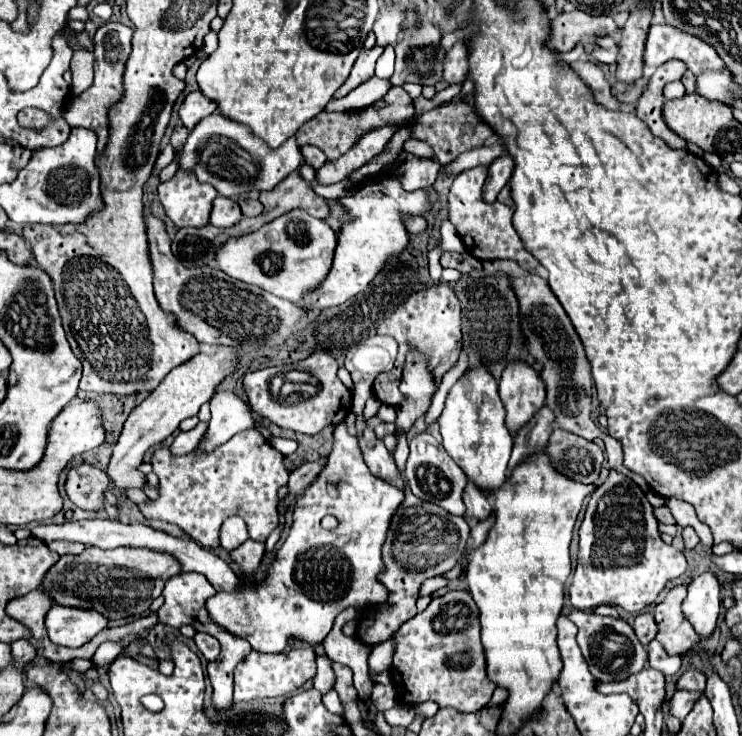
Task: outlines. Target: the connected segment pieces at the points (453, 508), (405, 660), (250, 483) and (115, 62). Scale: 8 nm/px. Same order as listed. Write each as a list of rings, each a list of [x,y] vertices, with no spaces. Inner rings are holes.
[[[421,432],[411,440],[409,446],[411,446],[411,452],[409,452],[407,466],[405,466],[405,478],[407,478],[411,492],[421,500],[427,500],[427,502],[433,502],[445,508],[449,514],[463,516],[465,504],[461,500],[461,494],[467,486],[467,478],[463,470],[453,462],[453,458],[445,452],[443,444],[437,442],[429,432]]]
[[[457,590],[449,592],[441,598],[433,598],[423,614],[417,614],[417,620],[411,618],[401,624],[397,632],[397,648],[393,656],[393,684],[397,686],[399,700],[405,704],[433,700],[439,708],[455,708],[457,712],[477,712],[481,710],[495,686],[485,678],[485,656],[479,640],[479,622],[477,622],[477,606],[469,592]],[[449,602],[463,602],[471,608],[471,624],[463,630],[453,630],[447,634],[437,634],[433,630],[433,616],[439,614]]]
[[[257,430],[235,434],[213,454],[171,456],[169,448],[155,450],[153,472],[159,478],[159,498],[151,504],[141,504],[145,518],[163,520],[185,530],[203,546],[219,546],[219,528],[229,516],[241,516],[247,522],[249,538],[265,542],[277,528],[279,488],[287,484],[289,470],[285,456],[277,452]]]
[[[105,22],[103,26],[97,28],[95,36],[93,36],[93,54],[95,54],[95,80],[93,86],[87,88],[81,96],[77,96],[73,100],[73,104],[67,108],[67,112],[63,114],[63,120],[75,128],[75,126],[83,126],[89,128],[97,134],[99,140],[99,150],[105,148],[105,138],[107,138],[107,108],[111,106],[111,102],[115,102],[117,98],[121,98],[123,94],[123,86],[121,86],[121,74],[125,70],[125,58],[129,58],[129,46],[131,46],[131,34],[133,30],[129,26],[125,26],[123,22]]]

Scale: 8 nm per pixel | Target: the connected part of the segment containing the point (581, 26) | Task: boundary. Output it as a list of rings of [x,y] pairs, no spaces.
[[[579,10],[561,12],[551,20],[551,38],[549,46],[557,52],[569,52],[583,38],[597,38],[603,34],[617,36],[621,28],[615,24],[613,16],[591,16]]]

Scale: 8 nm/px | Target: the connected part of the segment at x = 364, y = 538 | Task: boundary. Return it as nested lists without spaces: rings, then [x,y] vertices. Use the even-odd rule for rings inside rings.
[[[345,420],[335,426],[333,435],[333,452],[327,458],[327,466],[317,476],[317,480],[301,494],[301,498],[297,498],[293,526],[285,544],[277,552],[277,560],[269,566],[267,578],[257,582],[255,590],[247,590],[239,582],[239,590],[217,592],[215,596],[205,600],[209,618],[227,632],[245,638],[257,652],[283,652],[287,648],[287,640],[293,636],[309,644],[323,642],[323,638],[331,632],[335,616],[345,608],[369,608],[387,600],[387,588],[379,580],[379,574],[385,572],[381,552],[391,526],[391,518],[403,502],[403,492],[387,482],[381,482],[381,478],[369,472],[363,462],[359,442],[355,436],[349,434]],[[325,514],[333,514],[335,518],[339,518],[339,526],[335,530],[321,528],[319,522]]]

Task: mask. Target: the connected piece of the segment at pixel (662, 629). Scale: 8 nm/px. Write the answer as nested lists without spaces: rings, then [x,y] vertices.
[[[679,584],[665,594],[661,604],[655,604],[653,616],[659,626],[657,640],[671,656],[687,654],[695,644],[699,644],[701,636],[695,632],[693,624],[681,612],[681,604],[687,596],[687,584]]]

